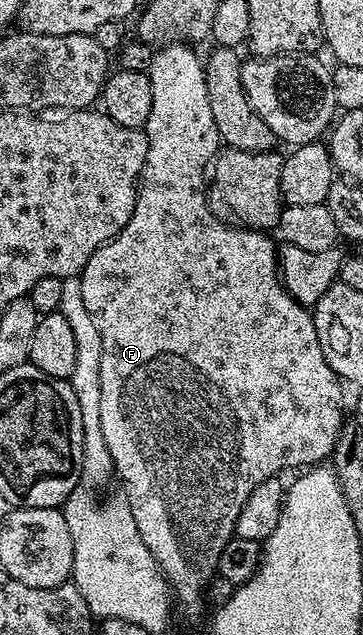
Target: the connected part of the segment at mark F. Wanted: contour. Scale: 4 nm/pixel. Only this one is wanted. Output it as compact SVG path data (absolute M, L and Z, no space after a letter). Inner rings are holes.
M169 41L154 50L147 72L151 81L151 113L143 128L149 148L137 189L137 204L124 229L94 253L91 261L87 261L81 270L79 278L83 285L83 301L87 305L87 313L91 313L95 329L99 329L99 341L103 341L103 357L99 361L99 385L103 385L99 425L103 425L103 441L107 441L107 453L111 453L113 470L116 478L121 478L125 486L124 498L134 514L139 535L168 579L176 602L181 602L189 611L197 611L201 607L201 594L204 591L206 594L218 574L217 562L223 549L235 538L239 513L243 513L243 505L247 505L247 497L251 497L255 485L263 485L263 481L270 477L280 476L284 467L308 469L324 464L332 456L343 426L343 383L323 355L310 308L304 303L298 303L281 281L278 248L275 243L273 247L270 236L251 227L230 225L209 207L207 172L223 144L215 125L215 117L211 113L211 105L207 101L202 56L197 56L189 47L192 46L185 41Z

